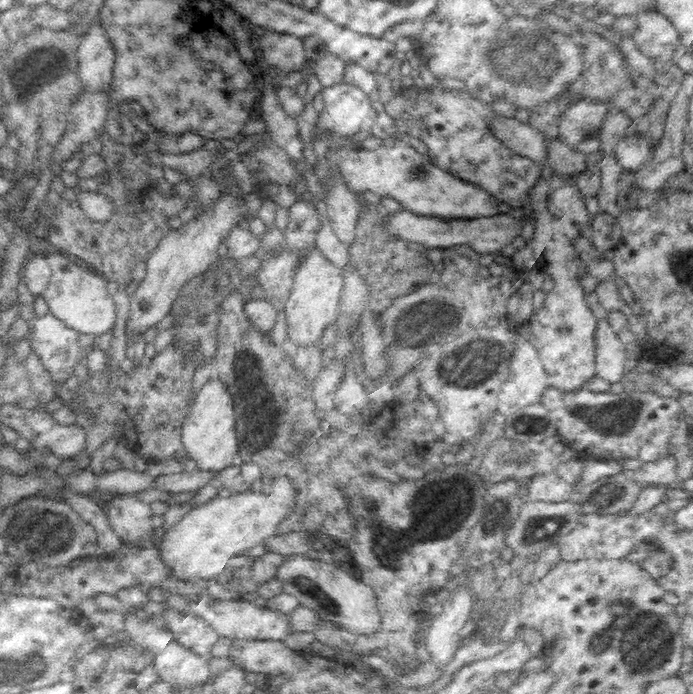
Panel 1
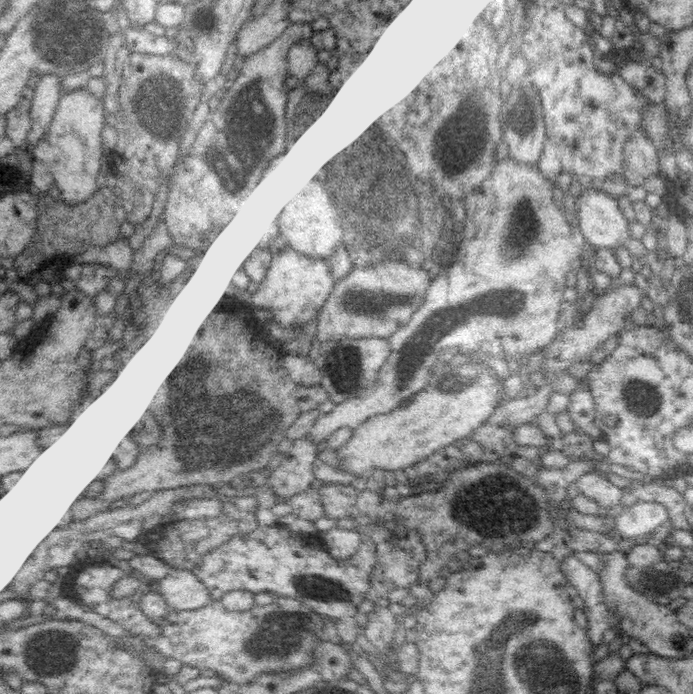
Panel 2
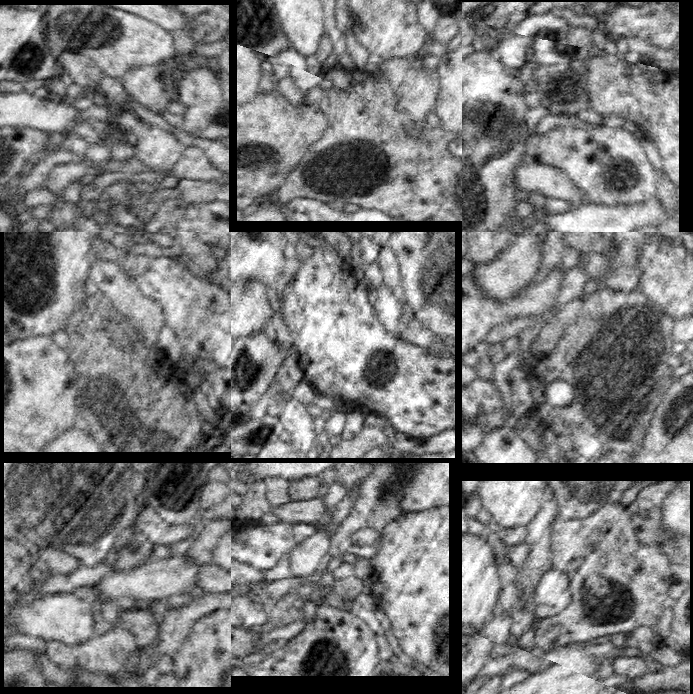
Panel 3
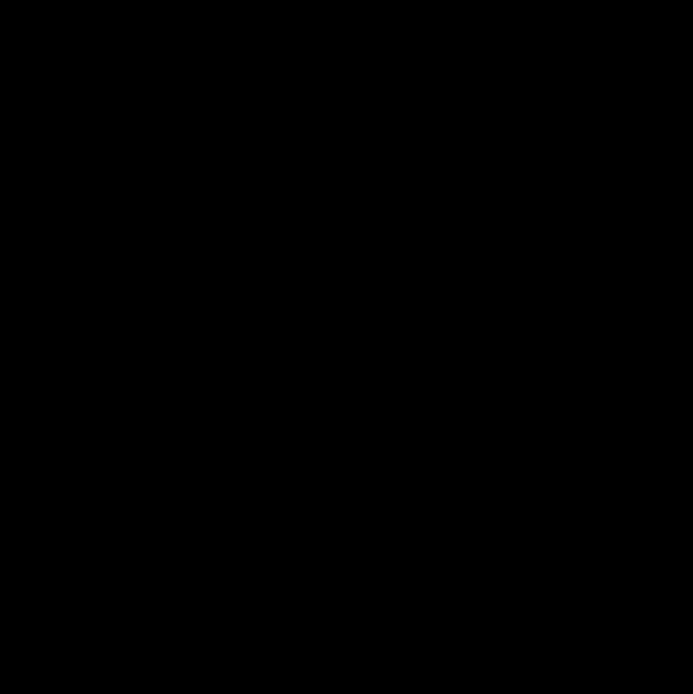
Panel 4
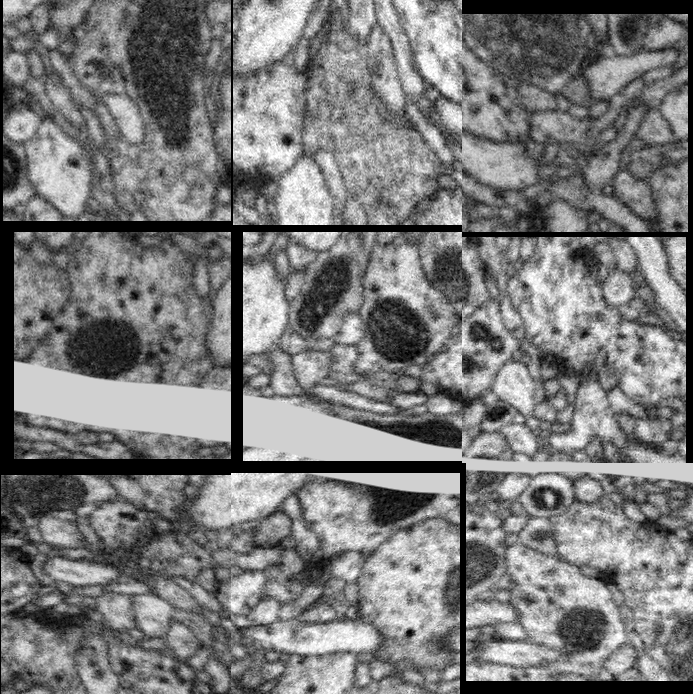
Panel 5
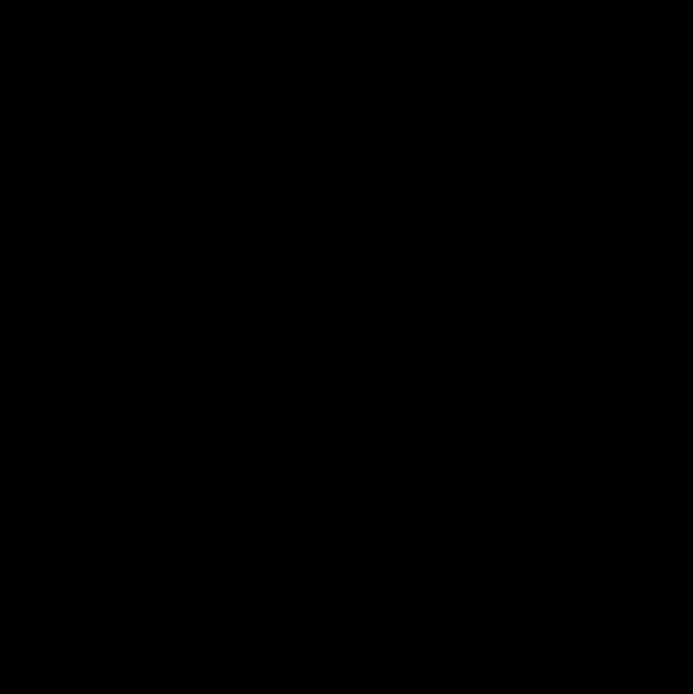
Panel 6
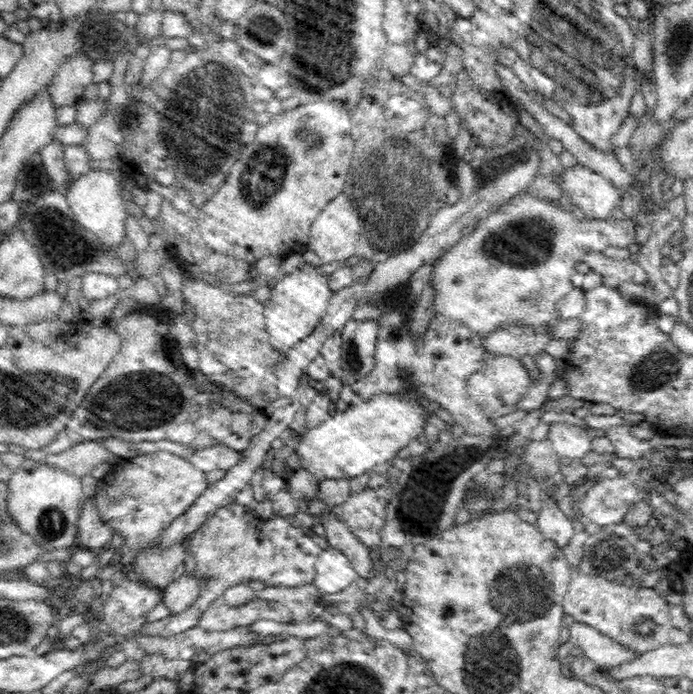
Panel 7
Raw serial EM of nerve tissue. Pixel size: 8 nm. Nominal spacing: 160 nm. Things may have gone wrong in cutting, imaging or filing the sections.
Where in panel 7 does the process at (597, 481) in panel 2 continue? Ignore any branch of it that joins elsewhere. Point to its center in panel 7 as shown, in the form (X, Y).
(567, 440)

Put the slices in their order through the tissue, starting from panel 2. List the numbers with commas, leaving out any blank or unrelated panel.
2, 7, 3, 5, 1

